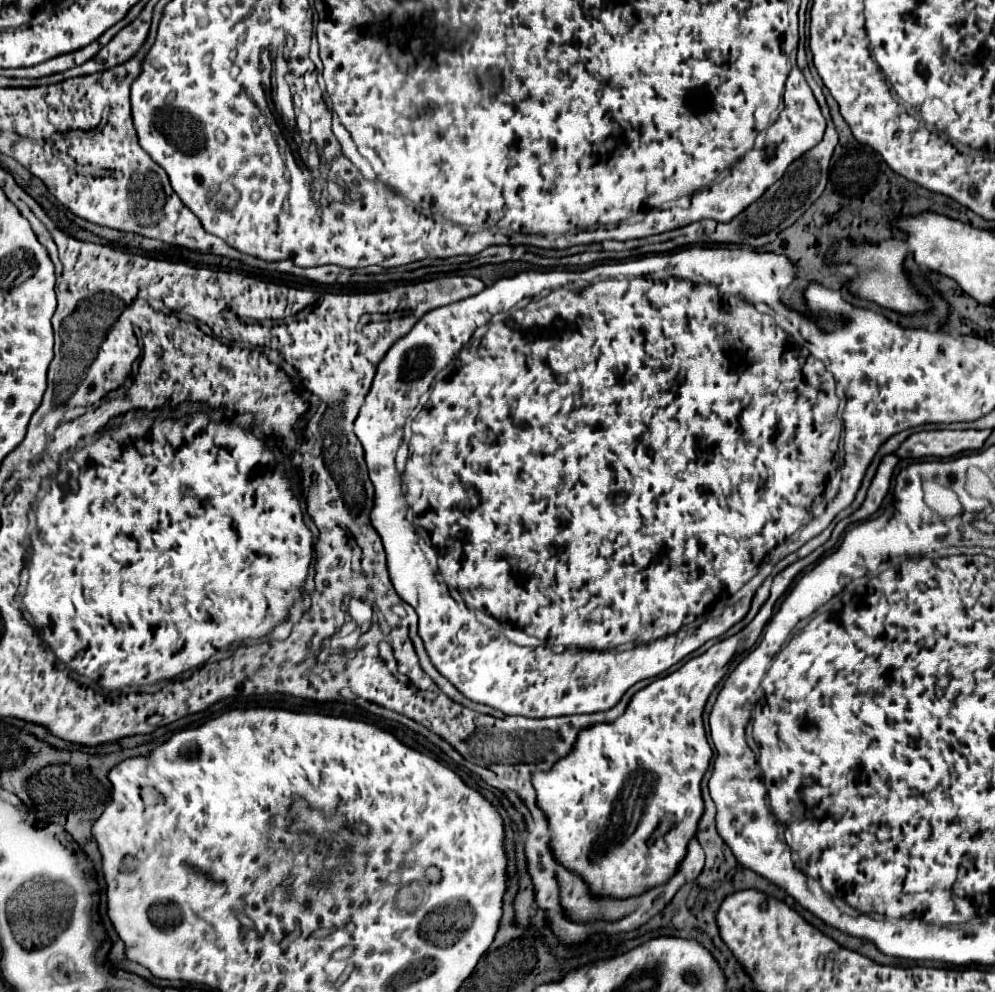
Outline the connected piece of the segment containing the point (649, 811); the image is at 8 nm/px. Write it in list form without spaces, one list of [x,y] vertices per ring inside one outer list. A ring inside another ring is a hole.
[[[895,453],[885,455],[863,505],[835,525],[825,545],[773,577],[769,599],[745,629],[715,643],[675,673],[655,679],[633,695],[619,719],[585,729],[571,755],[559,759],[551,771],[533,773],[539,807],[549,817],[553,855],[561,865],[577,871],[589,883],[593,895],[639,895],[675,873],[675,865],[685,857],[687,843],[703,815],[701,779],[713,753],[705,739],[701,715],[711,691],[725,677],[731,659],[755,645],[773,615],[777,599],[789,590],[797,573],[821,559],[839,541],[847,525],[869,519],[881,507],[897,463]],[[665,817],[675,821],[671,829],[661,837],[651,837]]]

